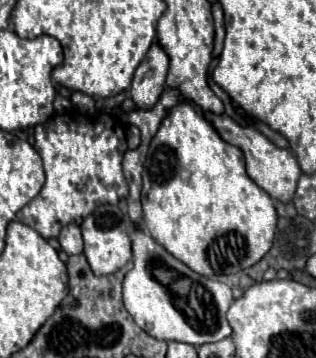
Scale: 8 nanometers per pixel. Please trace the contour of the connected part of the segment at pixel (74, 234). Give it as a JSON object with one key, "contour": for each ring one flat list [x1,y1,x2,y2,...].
{"contour":[[68,225,68,227,64,227,64,229,60,231,60,235,58,235,58,243,60,243,60,247,62,247,68,255,82,253,84,241,82,241,80,227,78,227,78,225]]}

